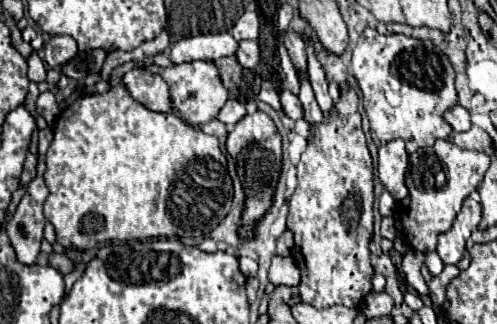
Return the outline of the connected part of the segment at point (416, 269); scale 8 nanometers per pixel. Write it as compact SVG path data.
M409 250L403 256L403 274L405 274L405 281L408 285L413 286L421 296L429 294L429 288L427 288L423 276L421 276L423 260L425 260L425 254L423 252L415 252L415 250Z

